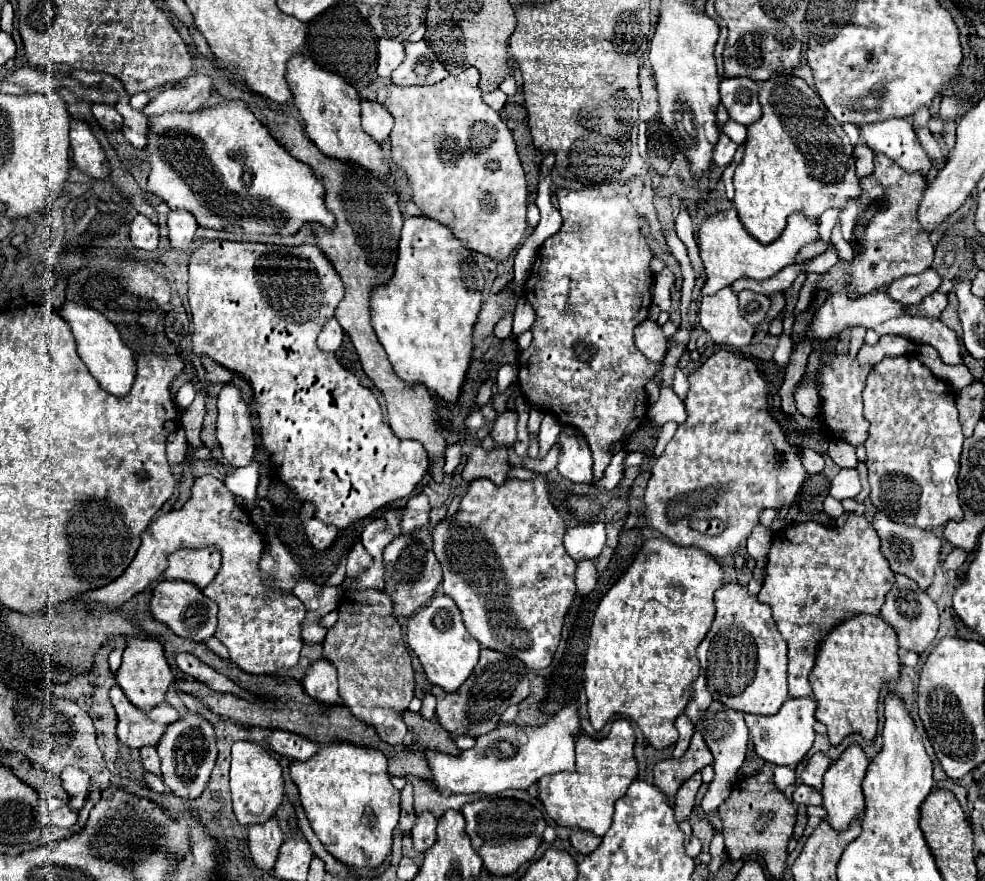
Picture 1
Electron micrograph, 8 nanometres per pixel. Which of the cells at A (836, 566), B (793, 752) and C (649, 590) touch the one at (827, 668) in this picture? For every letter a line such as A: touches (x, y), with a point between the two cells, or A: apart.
A: touches (824, 640)
B: touches (816, 708)
C: apart

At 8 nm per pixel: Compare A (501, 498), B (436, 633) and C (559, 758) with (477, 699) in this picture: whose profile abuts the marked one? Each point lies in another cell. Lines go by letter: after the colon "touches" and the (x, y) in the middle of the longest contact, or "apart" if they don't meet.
A: touches (507, 654)
B: touches (464, 680)
C: touches (489, 731)

